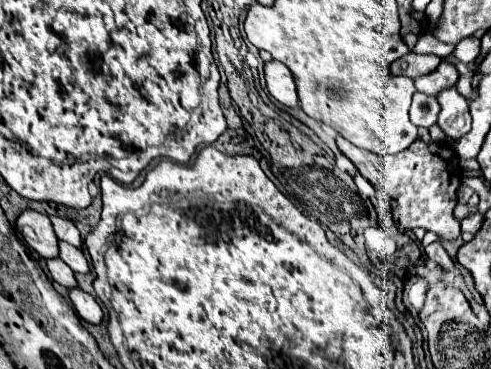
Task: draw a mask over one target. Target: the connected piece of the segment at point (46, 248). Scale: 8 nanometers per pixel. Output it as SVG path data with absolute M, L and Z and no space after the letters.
M24 209L16 219L16 231L40 257L58 257L58 239L46 213Z

